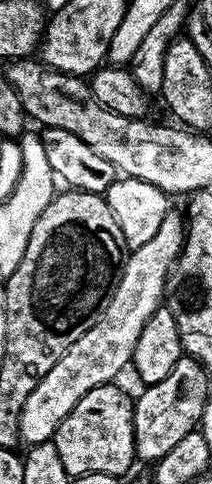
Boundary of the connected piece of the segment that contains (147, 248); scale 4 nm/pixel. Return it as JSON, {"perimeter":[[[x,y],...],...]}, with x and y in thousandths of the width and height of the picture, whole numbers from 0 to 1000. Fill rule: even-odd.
{"perimeter":[[[797,438],[783,455],[764,455],[736,486],[698,502],[670,504],[670,512],[618,519],[585,535],[585,560],[575,579],[557,579],[557,603],[538,603],[538,620],[519,620],[509,634],[481,645],[462,669],[406,686],[406,694],[382,694],[373,702],[349,702],[330,719],[179,785],[179,802],[142,810],[123,824],[123,837],[104,843],[104,868],[94,870],[94,911],[132,921],[175,921],[203,913],[241,913],[264,903],[264,886],[311,860],[425,810],[425,802],[505,798],[590,762],[608,762],[632,719],[651,711],[651,694],[670,690],[670,678],[689,674],[689,661],[736,640],[759,638],[774,614],[774,581],[792,576],[792,566],[811,550],[830,543],[830,533],[849,517],[868,510],[868,479],[877,459],[849,450],[830,438]]]}

